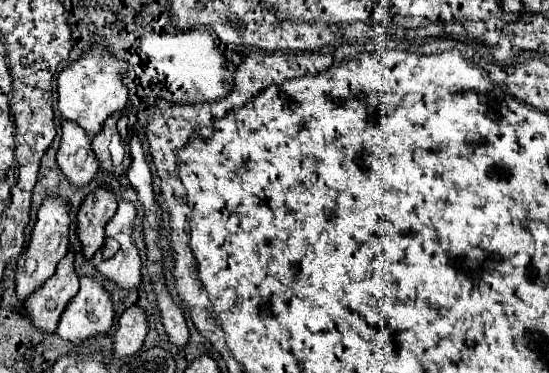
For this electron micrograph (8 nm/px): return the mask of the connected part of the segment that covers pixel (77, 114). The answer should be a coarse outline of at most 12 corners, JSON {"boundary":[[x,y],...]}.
{"boundary":[[94,45],[58,75],[58,109],[88,137],[128,103],[130,63]]}

